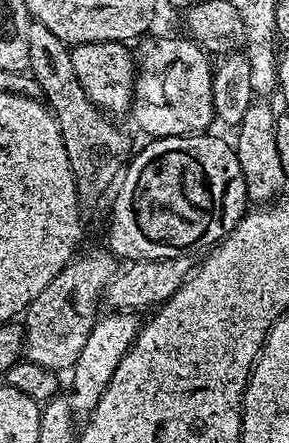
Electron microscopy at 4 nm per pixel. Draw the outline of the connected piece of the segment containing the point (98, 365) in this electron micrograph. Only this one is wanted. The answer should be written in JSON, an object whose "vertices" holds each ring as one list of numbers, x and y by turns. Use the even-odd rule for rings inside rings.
{"vertices":[[111,311,108,317,100,316,95,326,89,333,89,339,81,350,75,365,71,366,71,393,69,400,71,410,76,415,90,415,101,403,101,395,105,395,105,389,113,379,113,373,121,363,121,359,131,350,131,345,137,339,141,328,136,314,131,311]]}

